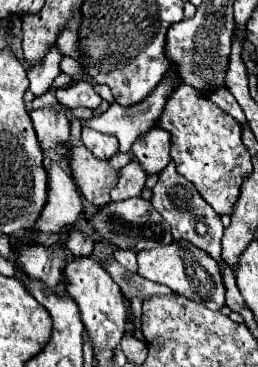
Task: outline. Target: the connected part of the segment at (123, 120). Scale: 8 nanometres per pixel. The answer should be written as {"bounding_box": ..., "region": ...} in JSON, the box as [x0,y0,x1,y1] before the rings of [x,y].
{"bounding_box":[85,76,177,152],"region":[[[163,76],[157,90],[153,90],[153,94],[149,94],[149,98],[145,98],[145,102],[141,102],[137,106],[127,106],[127,108],[119,106],[115,102],[101,116],[93,116],[91,120],[87,120],[85,126],[91,126],[99,132],[115,136],[119,140],[119,150],[131,152],[133,142],[141,134],[149,132],[153,128],[155,120],[159,118],[159,114],[163,112],[167,96],[177,88],[177,86],[173,86],[173,82],[177,82],[177,78]]]}

